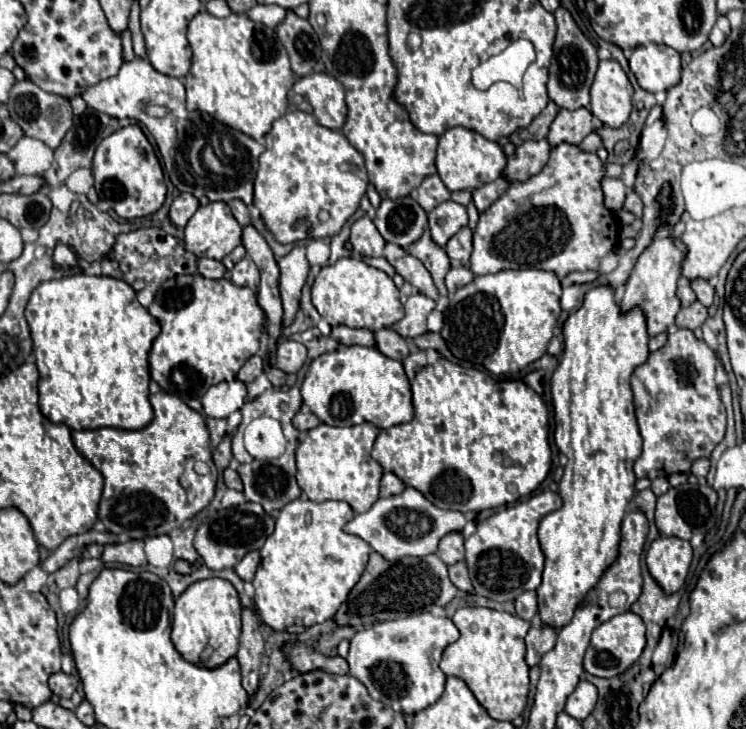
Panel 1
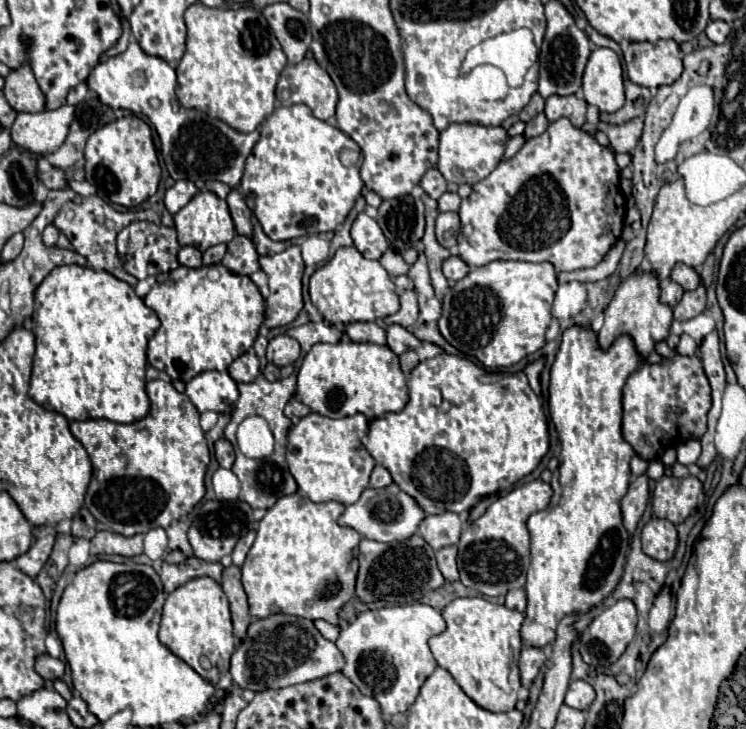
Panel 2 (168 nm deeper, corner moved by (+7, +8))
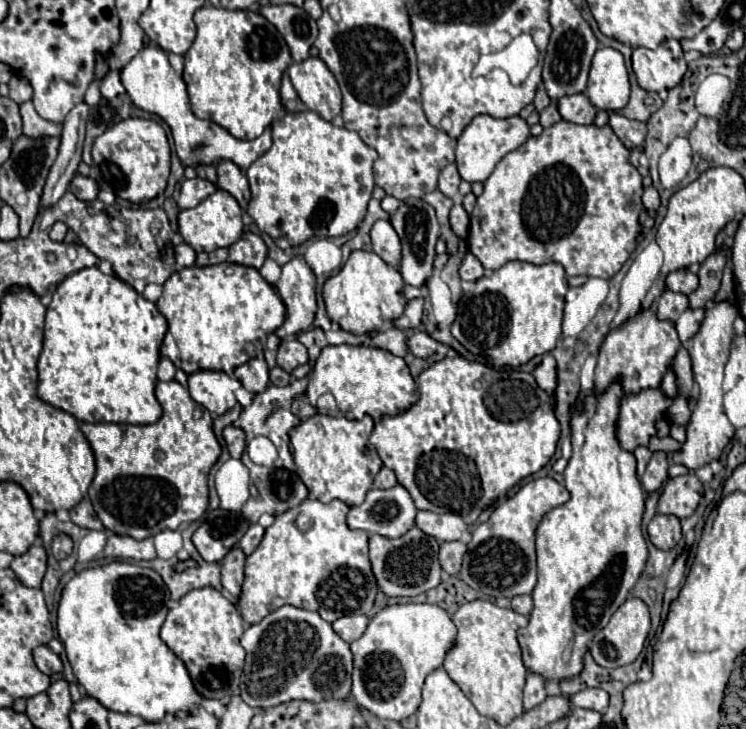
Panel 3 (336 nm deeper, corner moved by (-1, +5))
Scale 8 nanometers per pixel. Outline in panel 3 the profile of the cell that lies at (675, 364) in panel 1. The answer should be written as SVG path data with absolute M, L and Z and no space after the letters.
M642 389L626 395L620 403L620 417L616 435L626 451L634 451L640 445L648 445L656 435L656 423L666 417L672 399L662 389Z

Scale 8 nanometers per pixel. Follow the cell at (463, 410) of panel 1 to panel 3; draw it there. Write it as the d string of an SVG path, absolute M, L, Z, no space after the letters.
M454 357L454 359L442 359L434 365L430 365L426 371L422 371L415 379L417 390L419 392L419 399L416 405L412 405L408 411L394 415L394 417L382 417L376 425L374 431L370 435L372 445L376 447L382 463L392 469L396 473L396 479L402 487L408 489L408 493L412 495L414 503L418 509L422 511L432 511L432 513L458 513L462 515L468 523L474 523L474 519L484 511L484 507L492 505L500 495L506 495L512 487L516 487L522 479L526 479L528 475L540 471L554 455L556 451L556 443L560 439L560 423L554 417L554 407L550 403L550 397L546 391L542 391L534 377L530 373L524 371L502 371L502 369L490 369L482 363L476 361L466 361L464 357Z

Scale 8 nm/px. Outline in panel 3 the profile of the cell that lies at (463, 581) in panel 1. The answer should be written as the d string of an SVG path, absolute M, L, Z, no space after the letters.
M442 543L440 545L440 565L448 575L456 575L462 567L462 557L466 553L466 543Z

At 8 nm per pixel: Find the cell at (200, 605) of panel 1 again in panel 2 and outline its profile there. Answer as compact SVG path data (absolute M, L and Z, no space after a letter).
M202 576L198 580L186 582L182 588L176 588L172 594L168 594L162 606L158 638L204 680L208 680L210 684L218 684L220 678L228 672L230 656L236 648L228 598L222 592L222 586L208 576Z

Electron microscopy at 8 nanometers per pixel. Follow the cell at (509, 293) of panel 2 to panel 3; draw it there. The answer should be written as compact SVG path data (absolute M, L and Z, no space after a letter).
M510 261L500 269L484 275L476 281L476 287L462 295L458 301L458 317L452 325L452 335L472 353L480 355L492 367L518 367L528 363L532 357L548 353L556 347L556 341L562 333L562 311L564 311L564 295L568 291L566 273L560 263L548 265L532 265L522 261Z

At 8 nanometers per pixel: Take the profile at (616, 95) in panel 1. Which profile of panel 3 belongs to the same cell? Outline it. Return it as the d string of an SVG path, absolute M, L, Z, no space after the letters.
M600 47L592 59L588 77L588 99L596 109L620 111L630 99L630 81L620 51Z

